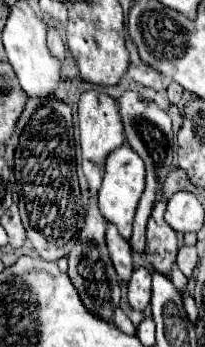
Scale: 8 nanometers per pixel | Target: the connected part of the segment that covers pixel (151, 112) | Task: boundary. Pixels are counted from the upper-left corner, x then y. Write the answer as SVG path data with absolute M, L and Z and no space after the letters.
M133 90L123 92L123 96L117 100L117 104L119 104L119 112L123 118L123 126L125 126L125 140L143 158L145 170L147 170L147 188L141 196L141 202L139 202L139 208L135 214L135 222L133 222L133 236L129 240L133 254L139 256L145 252L145 226L147 226L149 212L153 208L153 202L161 194L163 182L173 164L173 130L171 130L171 118L165 114L165 110L161 110L155 102L145 100L139 92L133 92Z

